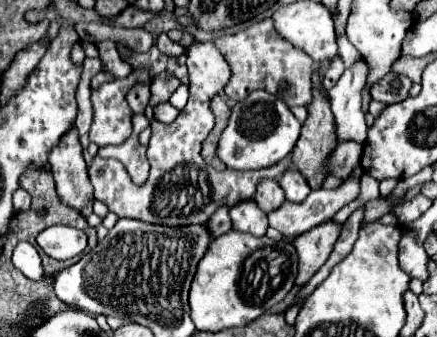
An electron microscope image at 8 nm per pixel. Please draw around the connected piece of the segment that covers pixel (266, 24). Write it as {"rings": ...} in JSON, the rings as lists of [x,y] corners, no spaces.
{"rings":[[[265,18],[258,22],[245,21],[244,27],[236,33],[223,35],[215,39],[215,47],[221,51],[225,61],[231,67],[229,83],[225,85],[227,97],[235,101],[243,101],[251,91],[265,89],[271,91],[271,95],[285,97],[285,103],[289,107],[295,105],[309,105],[313,99],[313,61],[311,57],[303,55],[303,51],[295,51],[291,43],[285,39],[279,39],[275,35],[272,18]]]}

